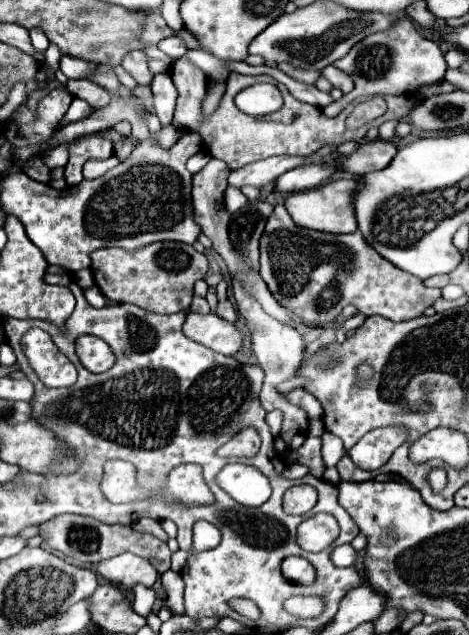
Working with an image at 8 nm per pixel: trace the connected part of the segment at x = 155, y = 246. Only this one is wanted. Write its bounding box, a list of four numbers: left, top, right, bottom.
[92,241,208,313]

